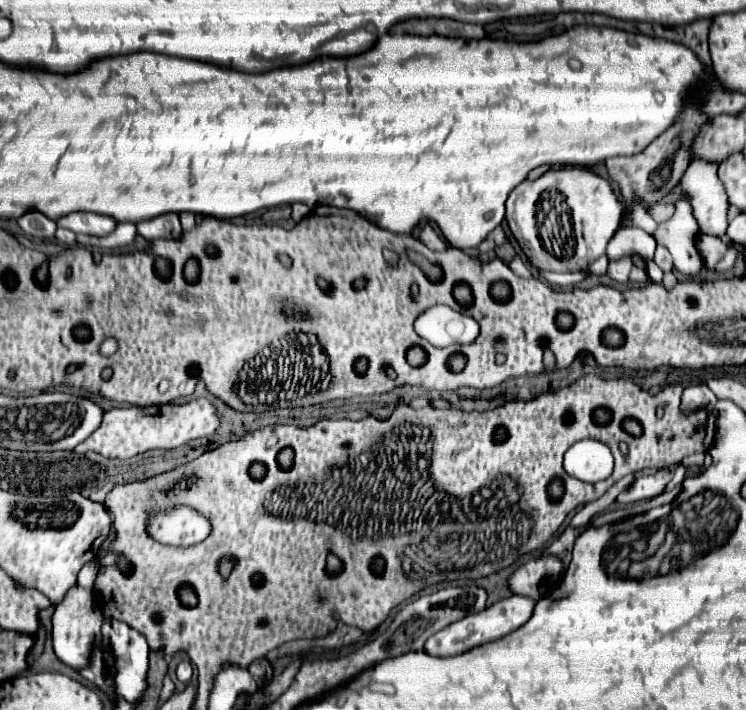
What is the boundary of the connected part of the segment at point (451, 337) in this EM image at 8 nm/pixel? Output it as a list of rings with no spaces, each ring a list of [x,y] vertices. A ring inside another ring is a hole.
[[[446,306],[431,307],[418,316],[414,330],[432,346],[470,344],[478,336],[478,322]]]

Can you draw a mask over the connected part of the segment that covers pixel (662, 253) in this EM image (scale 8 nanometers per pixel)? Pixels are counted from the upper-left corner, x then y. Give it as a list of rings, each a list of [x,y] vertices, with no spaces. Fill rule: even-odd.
[[[657,248],[654,261],[662,268],[664,273],[670,272],[673,269],[672,257],[666,248]]]

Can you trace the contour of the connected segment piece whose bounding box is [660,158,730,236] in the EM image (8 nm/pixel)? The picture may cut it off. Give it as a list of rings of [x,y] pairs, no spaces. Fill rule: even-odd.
[[[692,160],[682,182],[676,186],[670,198],[664,198],[661,204],[675,204],[678,194],[690,194],[694,202],[694,218],[700,226],[700,232],[710,236],[720,236],[726,232],[726,212],[730,204],[726,202],[726,192],[716,176],[718,166],[705,160]]]

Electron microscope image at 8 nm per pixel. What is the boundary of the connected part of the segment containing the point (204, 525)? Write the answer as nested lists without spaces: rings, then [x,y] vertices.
[[[176,504],[166,510],[148,510],[146,532],[166,546],[196,546],[210,536],[210,530],[210,520],[188,504]]]

